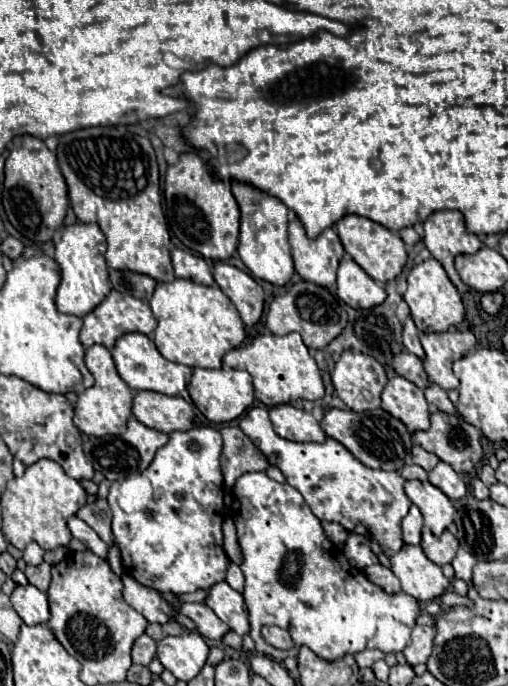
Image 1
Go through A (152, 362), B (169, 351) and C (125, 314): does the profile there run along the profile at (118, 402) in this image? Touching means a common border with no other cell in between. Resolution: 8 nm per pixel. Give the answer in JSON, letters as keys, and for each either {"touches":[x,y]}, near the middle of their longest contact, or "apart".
{"A":{"touches":[119,374]},"B":"apart","C":{"touches":[98,344]}}

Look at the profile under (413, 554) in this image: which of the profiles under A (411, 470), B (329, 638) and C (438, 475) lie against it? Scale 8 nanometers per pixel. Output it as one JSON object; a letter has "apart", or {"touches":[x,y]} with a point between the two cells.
{"A":"apart","B":{"touches":[413,596]},"C":"apart"}

